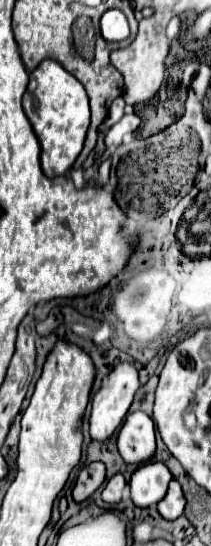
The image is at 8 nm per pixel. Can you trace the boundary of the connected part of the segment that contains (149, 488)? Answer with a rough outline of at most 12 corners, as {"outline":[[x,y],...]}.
{"outline":[[161,462],[143,464],[129,482],[141,508],[157,504],[173,476]]}

